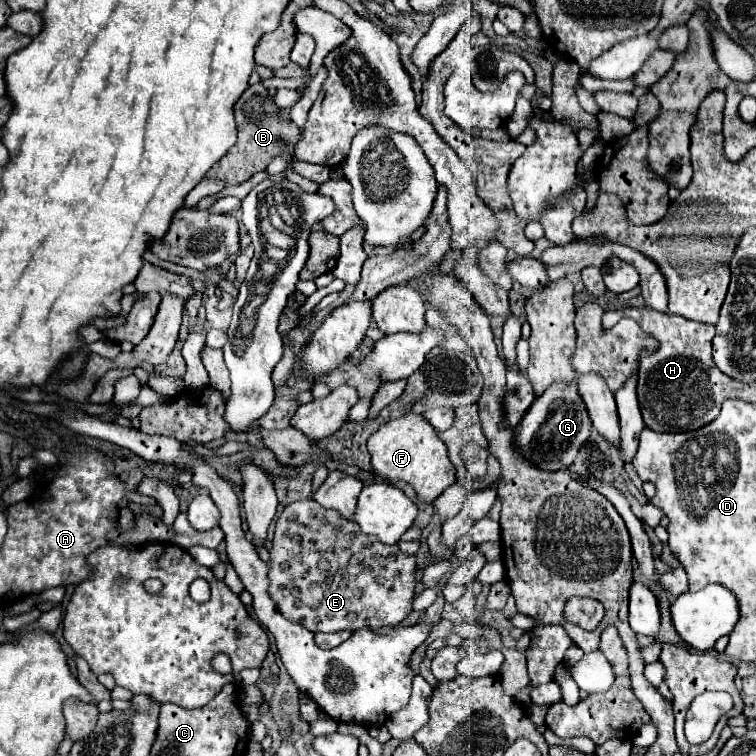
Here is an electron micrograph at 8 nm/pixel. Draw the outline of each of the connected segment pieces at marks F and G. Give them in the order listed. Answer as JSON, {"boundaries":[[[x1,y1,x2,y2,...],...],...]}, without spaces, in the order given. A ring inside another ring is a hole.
{"boundaries":[[[408,413,382,425,370,439,368,451,372,455,372,471,388,481,410,483,422,501,434,501,456,481,456,467,448,459,446,445,438,439,436,429,424,421,424,415]],[[556,381,552,389,536,397,532,409,528,409,524,421,520,421,518,435,514,437,514,447,534,467,544,471,560,471,560,469,568,469,574,463,580,447,590,439,590,431,592,431,592,423,588,411,584,409,584,401,580,401,576,381,572,381,572,385,564,385,564,381],[550,395,556,395,552,403,550,403]]]}

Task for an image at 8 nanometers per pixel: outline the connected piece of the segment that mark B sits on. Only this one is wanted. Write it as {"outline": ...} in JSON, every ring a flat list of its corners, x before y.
{"outline":[[256,83,244,91,244,95,234,105,234,117,238,125,238,141,228,153,206,173,206,179,222,181,226,187,240,185,248,181,254,173,264,171,268,163,284,151,292,151,296,141,300,139,300,129,294,123,284,123,278,115,278,107,274,99,268,95,268,89,262,83]]}

